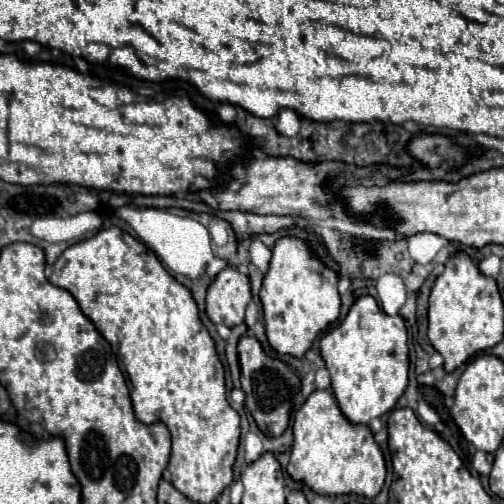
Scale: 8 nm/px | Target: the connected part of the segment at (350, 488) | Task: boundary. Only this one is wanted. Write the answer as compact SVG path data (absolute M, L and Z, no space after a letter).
M314 390L308 396L308 400L302 404L302 408L296 412L296 418L294 418L294 444L292 444L288 472L294 480L302 480L310 488L314 488L314 492L334 494L334 496L362 494L362 496L374 498L384 486L386 464L384 464L384 454L382 454L378 442L374 440L372 430L364 424L350 422L342 414L342 410L330 390Z

